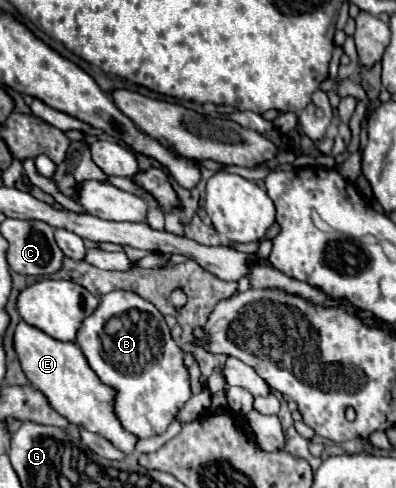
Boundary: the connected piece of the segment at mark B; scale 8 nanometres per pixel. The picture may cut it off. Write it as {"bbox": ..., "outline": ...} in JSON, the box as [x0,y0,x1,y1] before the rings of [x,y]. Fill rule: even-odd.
{"bbox":[76,292,192,438],"outline":[[[110,292],[108,296],[102,296],[100,308],[88,316],[76,336],[76,344],[82,348],[84,356],[88,358],[88,364],[92,370],[104,380],[104,384],[112,384],[118,392],[116,396],[116,416],[128,428],[128,432],[150,438],[166,432],[168,424],[176,418],[182,404],[192,396],[190,392],[190,376],[188,370],[182,364],[184,352],[182,348],[172,340],[170,328],[164,320],[164,316],[144,298],[136,296],[134,292]]]}

